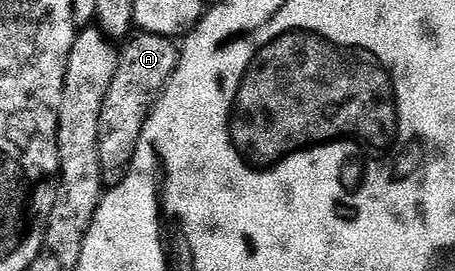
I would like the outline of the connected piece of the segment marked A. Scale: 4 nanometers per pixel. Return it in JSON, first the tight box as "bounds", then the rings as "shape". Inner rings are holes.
{"bounds":[99,30,180,187],"shape":[[[139,30],[118,47],[117,76],[113,76],[109,92],[105,92],[99,121],[99,163],[101,176],[108,187],[117,185],[131,167],[147,118],[179,63],[180,47],[175,44],[160,34]]]}

